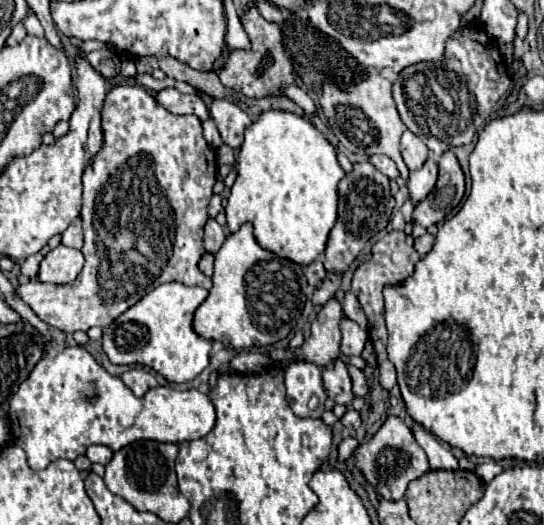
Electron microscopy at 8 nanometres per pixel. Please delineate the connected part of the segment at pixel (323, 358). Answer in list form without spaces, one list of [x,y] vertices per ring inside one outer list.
[[[332,297],[318,313],[312,323],[312,335],[296,353],[286,349],[272,349],[272,359],[288,359],[300,357],[302,361],[310,361],[318,367],[330,367],[334,359],[340,357],[340,319],[342,319],[342,305],[336,297]]]

